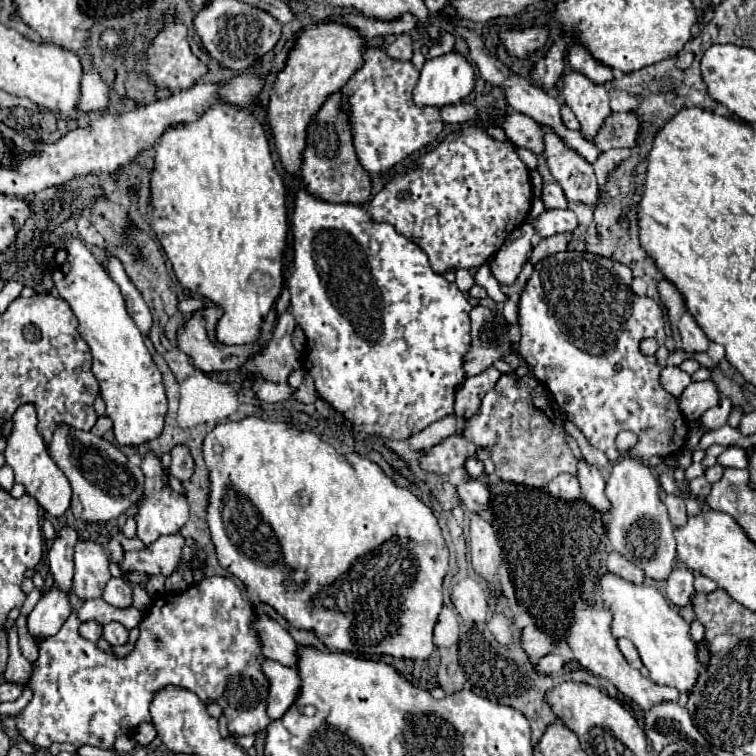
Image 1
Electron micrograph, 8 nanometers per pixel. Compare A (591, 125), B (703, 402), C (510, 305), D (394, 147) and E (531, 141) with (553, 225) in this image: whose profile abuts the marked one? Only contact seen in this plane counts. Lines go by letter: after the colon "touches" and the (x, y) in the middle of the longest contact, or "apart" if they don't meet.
A: apart
B: apart
C: apart
D: apart
E: apart

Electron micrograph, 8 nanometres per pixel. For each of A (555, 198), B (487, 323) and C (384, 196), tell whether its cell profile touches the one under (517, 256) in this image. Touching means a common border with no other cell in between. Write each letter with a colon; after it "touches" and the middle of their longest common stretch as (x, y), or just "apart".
A: apart
B: apart
C: touches (506, 239)

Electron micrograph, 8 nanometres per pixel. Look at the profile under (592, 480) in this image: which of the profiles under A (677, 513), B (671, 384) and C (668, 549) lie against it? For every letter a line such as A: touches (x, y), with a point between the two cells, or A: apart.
A: apart
B: apart
C: touches (606, 496)

